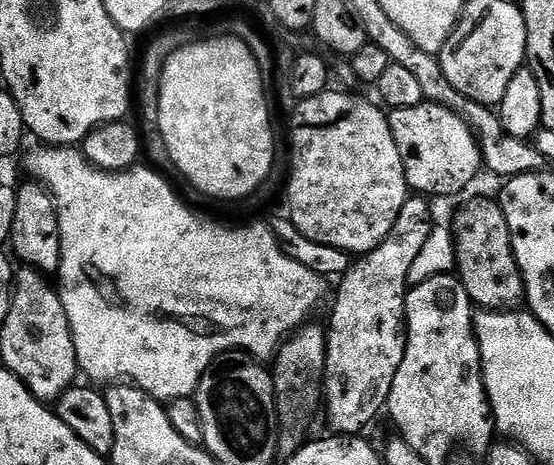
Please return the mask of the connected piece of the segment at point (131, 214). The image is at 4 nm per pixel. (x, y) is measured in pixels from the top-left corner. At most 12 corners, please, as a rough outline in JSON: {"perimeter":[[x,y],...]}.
{"perimeter":[[24,161],[77,362],[161,403],[275,358],[326,281],[154,170]]}

